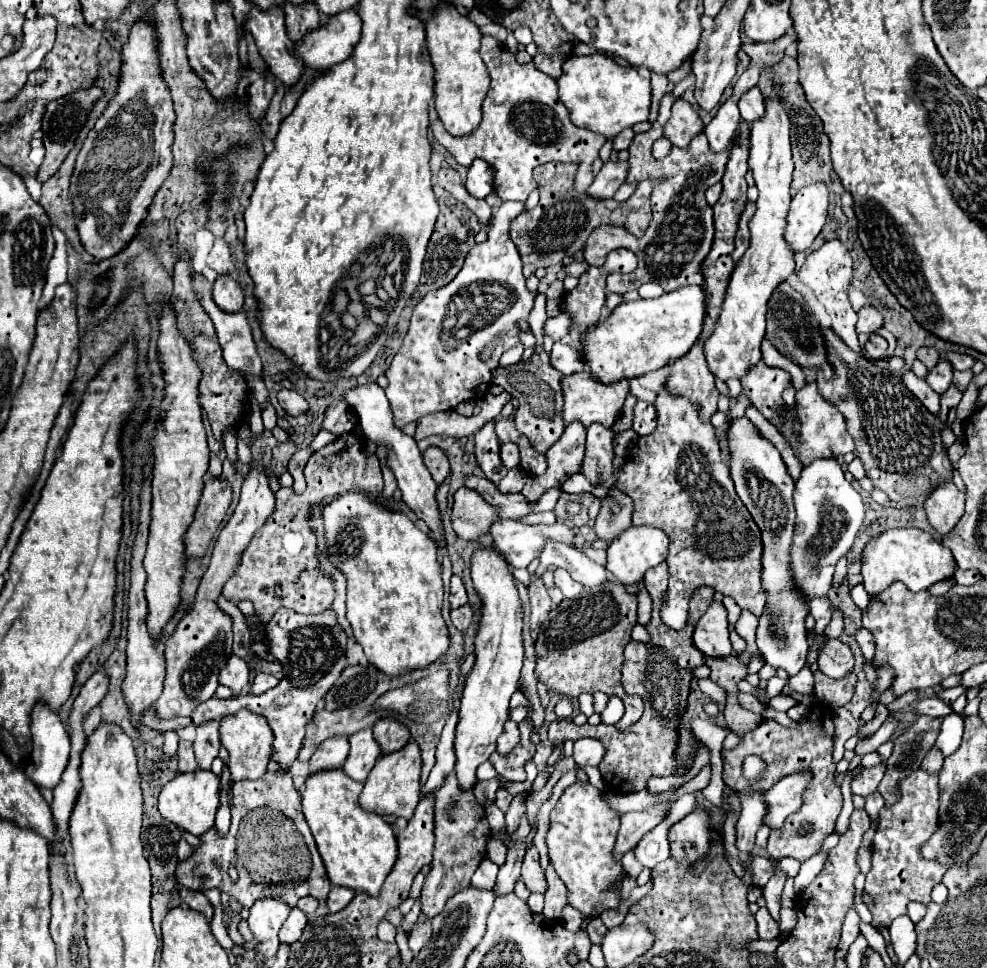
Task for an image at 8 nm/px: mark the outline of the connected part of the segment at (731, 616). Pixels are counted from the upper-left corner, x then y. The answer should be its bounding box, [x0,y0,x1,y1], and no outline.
[722,596,742,624]

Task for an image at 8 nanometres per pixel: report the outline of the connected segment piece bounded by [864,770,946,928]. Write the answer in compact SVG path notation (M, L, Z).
M916 770L904 778L904 782L900 782L900 792L900 802L896 802L892 808L882 808L880 812L880 826L874 834L872 844L872 870L866 874L864 890L876 902L876 906L870 910L874 928L880 924L888 928L896 916L906 914L910 900L926 904L930 900L932 888L942 880L946 872L944 866L932 860L924 860L920 854L920 846L934 834L938 826L938 776Z

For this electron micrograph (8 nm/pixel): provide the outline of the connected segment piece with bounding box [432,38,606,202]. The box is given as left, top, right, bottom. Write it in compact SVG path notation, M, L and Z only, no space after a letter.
M482 38L480 56L492 78L490 90L482 104L482 122L470 136L454 138L440 126L440 120L432 116L432 132L438 144L442 144L456 158L456 162L466 168L474 158L488 160L490 168L494 170L494 190L502 200L524 202L528 194L536 190L532 170L552 160L576 164L578 172L574 176L574 190L586 192L594 180L590 166L598 158L606 138L592 130L574 126L568 108L558 98L556 80L536 70L534 62L518 64L508 48L498 44L494 38Z

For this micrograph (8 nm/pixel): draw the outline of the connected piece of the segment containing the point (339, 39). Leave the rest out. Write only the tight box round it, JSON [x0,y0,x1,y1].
[294,10,362,68]

